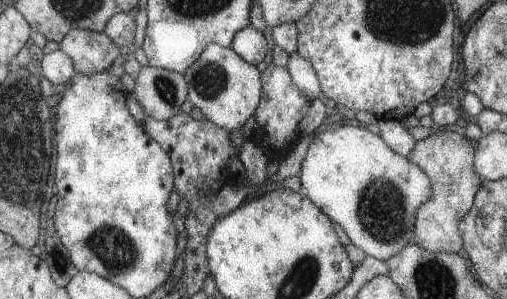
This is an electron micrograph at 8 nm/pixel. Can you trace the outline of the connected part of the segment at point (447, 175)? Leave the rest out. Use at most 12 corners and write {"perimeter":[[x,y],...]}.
{"perimeter":[[434,131],[405,157],[432,194],[410,243],[459,253],[458,223],[484,181],[464,135]]}

